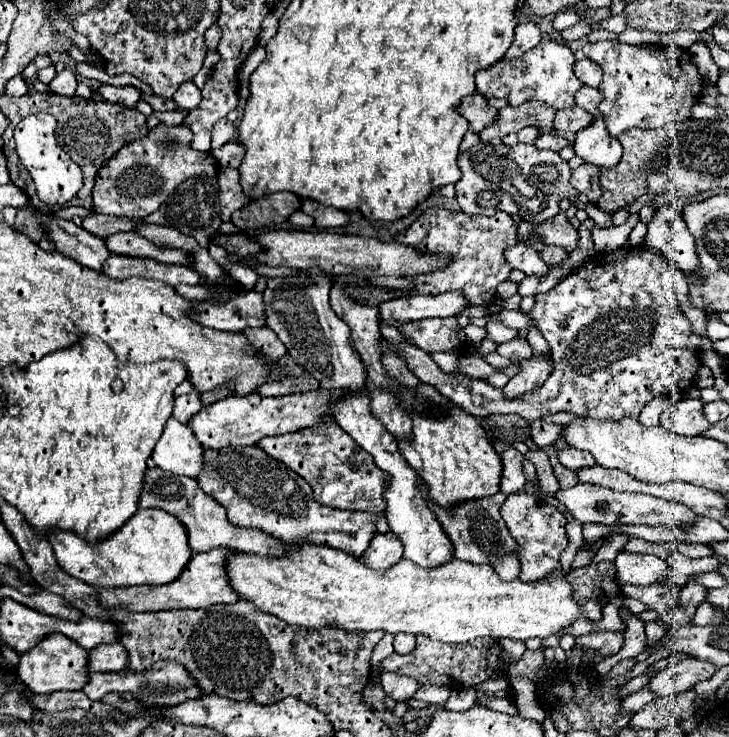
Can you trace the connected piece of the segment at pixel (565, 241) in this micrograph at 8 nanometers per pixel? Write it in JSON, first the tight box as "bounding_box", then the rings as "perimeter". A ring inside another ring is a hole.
{"bounding_box":[517,214,577,252],"perimeter":[[[557,214],[555,218],[545,220],[543,224],[533,224],[533,222],[519,222],[517,224],[517,234],[529,236],[529,234],[537,234],[537,238],[545,244],[557,244],[563,246],[567,252],[571,252],[577,244],[577,230],[569,224],[569,220],[565,218],[565,214]]]}

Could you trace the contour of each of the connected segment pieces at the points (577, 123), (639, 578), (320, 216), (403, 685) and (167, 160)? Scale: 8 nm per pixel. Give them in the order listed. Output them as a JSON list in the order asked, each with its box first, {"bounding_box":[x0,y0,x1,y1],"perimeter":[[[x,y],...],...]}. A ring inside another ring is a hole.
[{"bounding_box":[555,108,593,136],"perimeter":[[[565,108],[561,112],[555,114],[555,130],[563,136],[571,136],[571,134],[577,134],[581,128],[589,126],[593,120],[593,116],[589,116],[589,112],[585,112],[583,108]]]},{"bounding_box":[615,550,671,584],"perimeter":[[[621,550],[615,558],[617,582],[619,584],[653,584],[661,582],[671,574],[671,568],[665,560],[653,554],[635,554]]]},{"bounding_box":[301,200,349,228],"perimeter":[[[303,200],[301,210],[315,218],[317,228],[335,228],[335,226],[345,226],[349,222],[349,212],[337,210],[331,206],[323,206],[315,200]]]},{"bounding_box":[381,672,419,702],"perimeter":[[[383,672],[381,674],[381,686],[391,698],[407,702],[409,698],[413,698],[415,690],[419,688],[419,682],[411,676],[401,676],[395,672]]]},{"bounding_box":[93,122,217,218],"perimeter":[[[159,122],[159,126],[151,128],[147,136],[125,144],[95,176],[93,186],[93,210],[97,214],[125,216],[125,218],[141,218],[149,212],[155,212],[167,196],[187,178],[191,176],[215,176],[217,162],[211,152],[199,152],[189,146],[193,132],[181,126],[167,126]],[[161,142],[175,142],[173,150],[163,150]]]}]

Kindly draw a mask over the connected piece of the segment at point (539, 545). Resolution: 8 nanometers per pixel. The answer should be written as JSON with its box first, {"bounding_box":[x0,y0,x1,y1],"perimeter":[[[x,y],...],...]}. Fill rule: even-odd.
{"bounding_box":[501,492,569,582],"perimeter":[[[519,492],[519,494],[511,494],[503,502],[501,516],[503,516],[511,536],[519,542],[519,560],[521,560],[521,574],[519,574],[519,578],[523,582],[547,580],[551,574],[561,570],[559,556],[567,548],[569,538],[567,538],[567,532],[565,532],[567,518],[555,506],[543,502],[535,494]]]}

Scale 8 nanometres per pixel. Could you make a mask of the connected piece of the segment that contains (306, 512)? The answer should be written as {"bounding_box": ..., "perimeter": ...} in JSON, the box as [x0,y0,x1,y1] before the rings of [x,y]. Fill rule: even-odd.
{"bounding_box":[197,446,384,556],"perimeter":[[[229,446],[221,450],[205,450],[203,472],[197,478],[199,486],[213,496],[225,510],[227,520],[239,528],[255,528],[269,536],[295,542],[305,540],[311,544],[327,544],[363,556],[369,542],[377,534],[377,520],[384,512],[339,510],[329,508],[307,496],[307,482],[281,462],[269,458],[257,446]]]}

